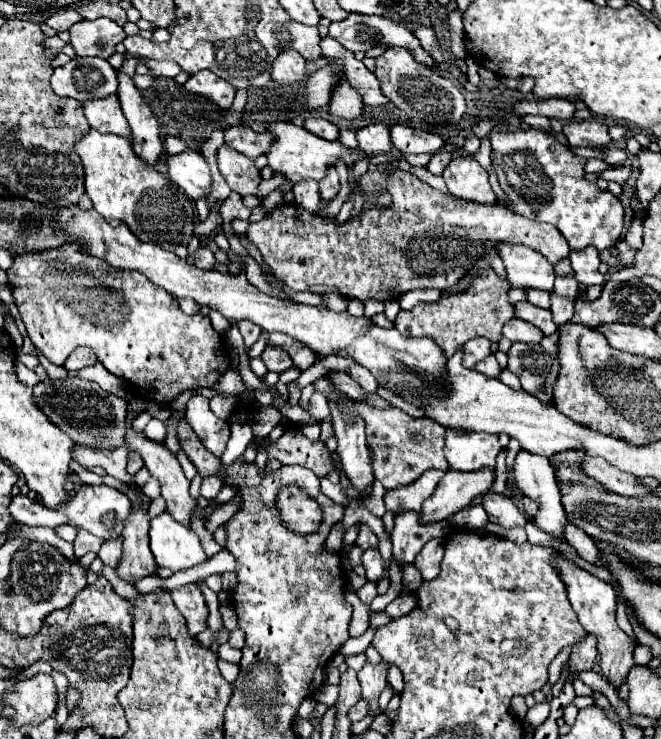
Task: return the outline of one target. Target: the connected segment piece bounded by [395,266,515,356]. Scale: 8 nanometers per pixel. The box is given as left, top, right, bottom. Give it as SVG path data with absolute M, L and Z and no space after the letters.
M485 266L465 292L441 296L437 302L419 302L407 312L401 310L395 318L395 328L403 336L433 338L445 350L445 356L453 356L457 346L463 346L475 336L485 336L491 342L499 342L503 324L515 318L515 304L511 304L507 298L509 290L509 282L501 280L491 266Z

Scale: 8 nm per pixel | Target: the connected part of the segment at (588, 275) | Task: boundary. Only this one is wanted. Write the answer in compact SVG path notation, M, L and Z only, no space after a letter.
M585 246L583 250L571 250L569 258L579 282L587 286L603 284L603 274L599 272L599 264L601 264L599 250L595 250L595 246Z

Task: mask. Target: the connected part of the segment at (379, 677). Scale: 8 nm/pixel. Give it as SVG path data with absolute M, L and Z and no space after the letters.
M365 662L365 666L357 672L357 678L363 688L363 700L369 702L369 708L373 712L379 710L377 700L379 700L379 694L383 692L383 688L387 686L387 670L389 670L387 662L379 662L379 664Z

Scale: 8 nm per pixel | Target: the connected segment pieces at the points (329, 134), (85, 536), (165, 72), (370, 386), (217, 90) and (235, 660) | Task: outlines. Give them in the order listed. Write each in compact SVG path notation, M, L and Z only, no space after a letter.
M307 118L303 128L323 140L337 140L337 136L339 136L337 126L331 124L329 120L323 120L323 118Z
M77 530L77 538L75 538L75 542L73 542L73 546L75 546L75 556L81 558L81 556L85 556L87 552L95 552L95 554L97 554L99 548L101 548L101 544L103 544L101 538L91 536L87 530Z
M139 58L139 62L143 62L149 68L151 76L159 76L159 78L175 78L181 72L181 68L175 62L157 62L147 58Z
M353 364L347 372L351 372L351 378L355 378L355 382L357 382L363 390L367 390L367 392L375 392L375 390L377 390L377 380L373 378L373 374L371 374L367 368L363 368L363 366L359 366L359 364Z
M201 70L193 76L189 76L189 80L183 84L183 88L191 94L203 96L203 98L219 104L225 110L231 108L233 98L235 98L235 88L209 70Z
M221 644L221 646L219 646L219 658L225 660L225 662L231 662L231 664L239 664L239 660L241 660L241 650L229 648L229 644Z

